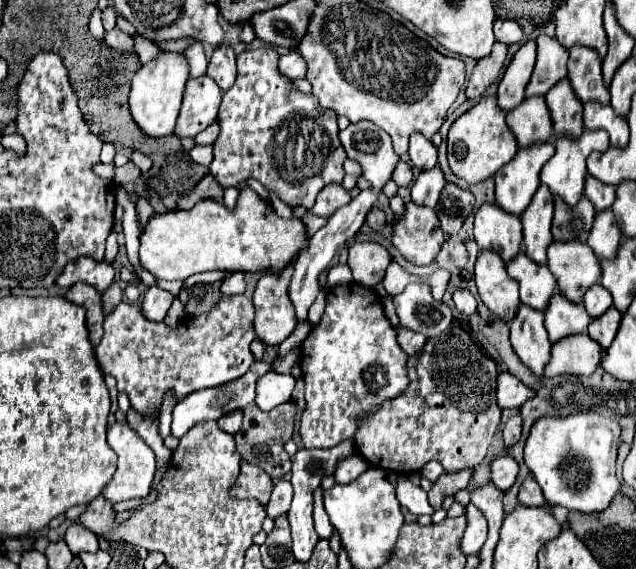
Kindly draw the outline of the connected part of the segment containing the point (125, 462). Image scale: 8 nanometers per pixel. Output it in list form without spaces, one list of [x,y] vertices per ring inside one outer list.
[[[116,423],[108,429],[108,445],[118,455],[118,469],[112,481],[108,483],[108,487],[102,491],[104,499],[112,505],[130,501],[130,499],[144,499],[150,493],[150,485],[156,473],[156,461],[154,461],[152,449],[146,447],[146,443],[128,427],[128,423]]]

